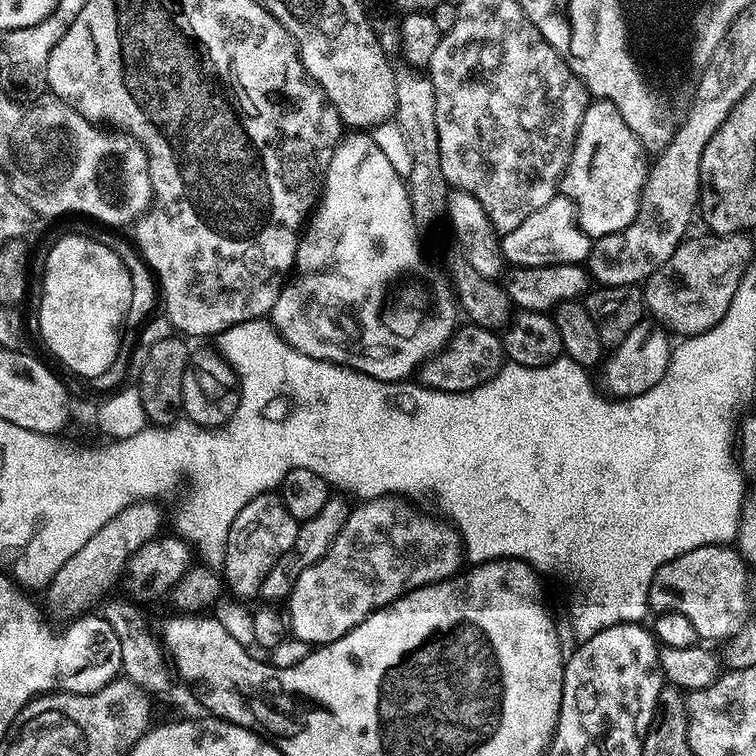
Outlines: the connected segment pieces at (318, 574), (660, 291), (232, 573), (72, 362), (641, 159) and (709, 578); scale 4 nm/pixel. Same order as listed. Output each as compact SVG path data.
M394 498L365 500L349 511L330 550L326 550L326 554L318 558L314 566L302 570L298 582L294 582L294 590L286 601L286 628L293 637L309 646L329 644L342 638L342 634L354 630L354 626L363 622L370 613L392 604L399 596L405 596L415 588L446 580L461 571L462 548L459 537L449 525L438 524L426 516L418 516L402 504L405 503Z
M743 232L733 236L707 235L681 240L674 254L642 284L647 311L665 329L681 332L679 335L684 338L709 332L723 318L726 310L730 310L738 284L754 262L751 235Z
M265 494L246 502L238 518L234 518L226 542L222 576L227 591L236 598L259 597L262 578L266 578L274 562L278 562L278 558L282 558L282 554L286 554L286 550L294 546L294 538L299 529L300 524L290 514L290 510L286 510L279 495Z
M64 236L61 240L56 240L52 244L52 249L48 252L48 257L44 260L44 285L40 288L40 336L44 339L44 344L73 372L76 376L85 376L85 381L91 382L96 376L103 374L110 368L120 350L120 341L122 333L120 333L120 324L127 321L128 311L130 310L130 294L132 293L132 283L130 282L130 270L126 270L126 266L122 262L122 258L118 258L118 254L114 254L114 250L110 250L110 246L104 244L103 239L91 240L88 236Z
M593 99L580 123L576 145L559 191L572 199L576 218L587 236L599 238L626 230L636 221L640 209L640 195L648 180L650 160L640 140L626 126L618 106L609 100Z
M707 544L705 547L696 547L670 562L666 562L660 567L658 574L654 574L654 578L650 582L650 594L648 595L649 609L656 614L677 612L688 617L690 624L695 628L697 637L703 641L729 640L734 634L747 626L751 619L749 617L748 571L750 570L747 561L731 545Z

